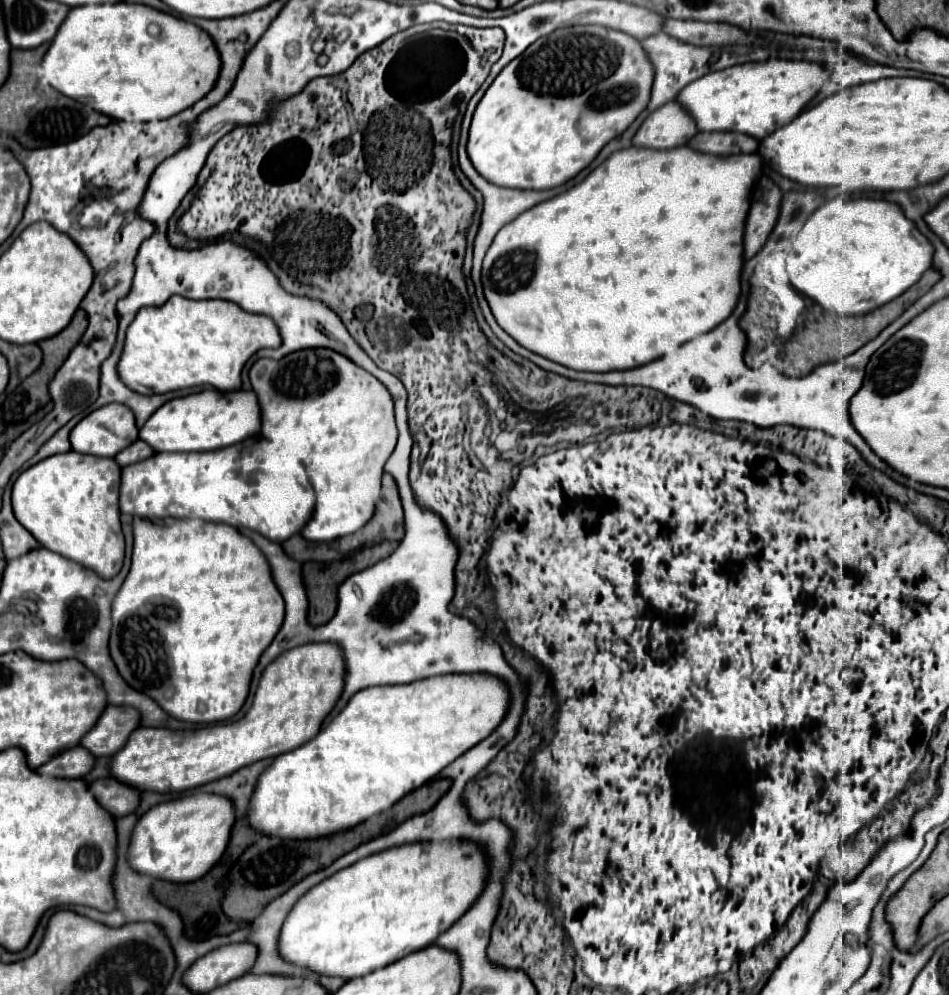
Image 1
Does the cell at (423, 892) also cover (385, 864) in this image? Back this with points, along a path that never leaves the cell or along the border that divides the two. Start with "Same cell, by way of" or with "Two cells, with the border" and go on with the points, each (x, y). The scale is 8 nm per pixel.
Same cell, by way of (400, 876)

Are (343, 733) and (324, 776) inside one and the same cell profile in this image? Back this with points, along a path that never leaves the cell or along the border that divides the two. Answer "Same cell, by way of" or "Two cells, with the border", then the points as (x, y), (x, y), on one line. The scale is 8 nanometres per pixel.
Same cell, by way of (353, 742), (342, 769)

